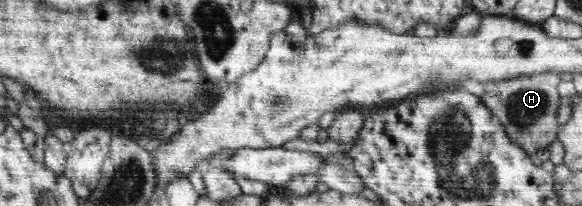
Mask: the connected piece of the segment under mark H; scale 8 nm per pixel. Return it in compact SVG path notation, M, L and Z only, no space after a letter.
M546 72L534 75L520 75L504 81L488 81L483 83L482 103L500 120L505 127L506 135L528 154L546 149L557 139L560 125L557 120L558 106L561 97L558 94L560 74Z

